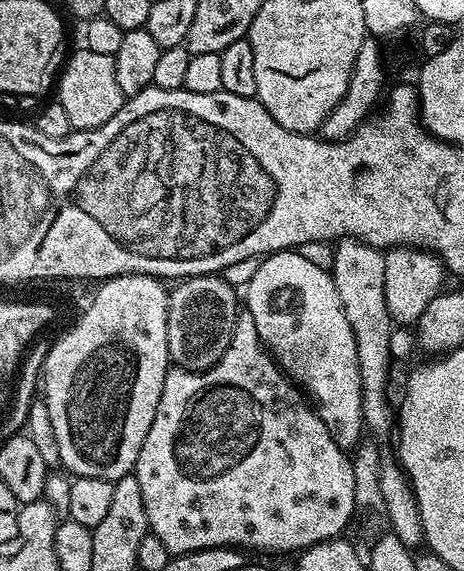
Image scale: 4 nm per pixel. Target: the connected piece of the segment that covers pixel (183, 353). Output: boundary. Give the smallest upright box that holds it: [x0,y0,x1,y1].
[167,274,239,370]

